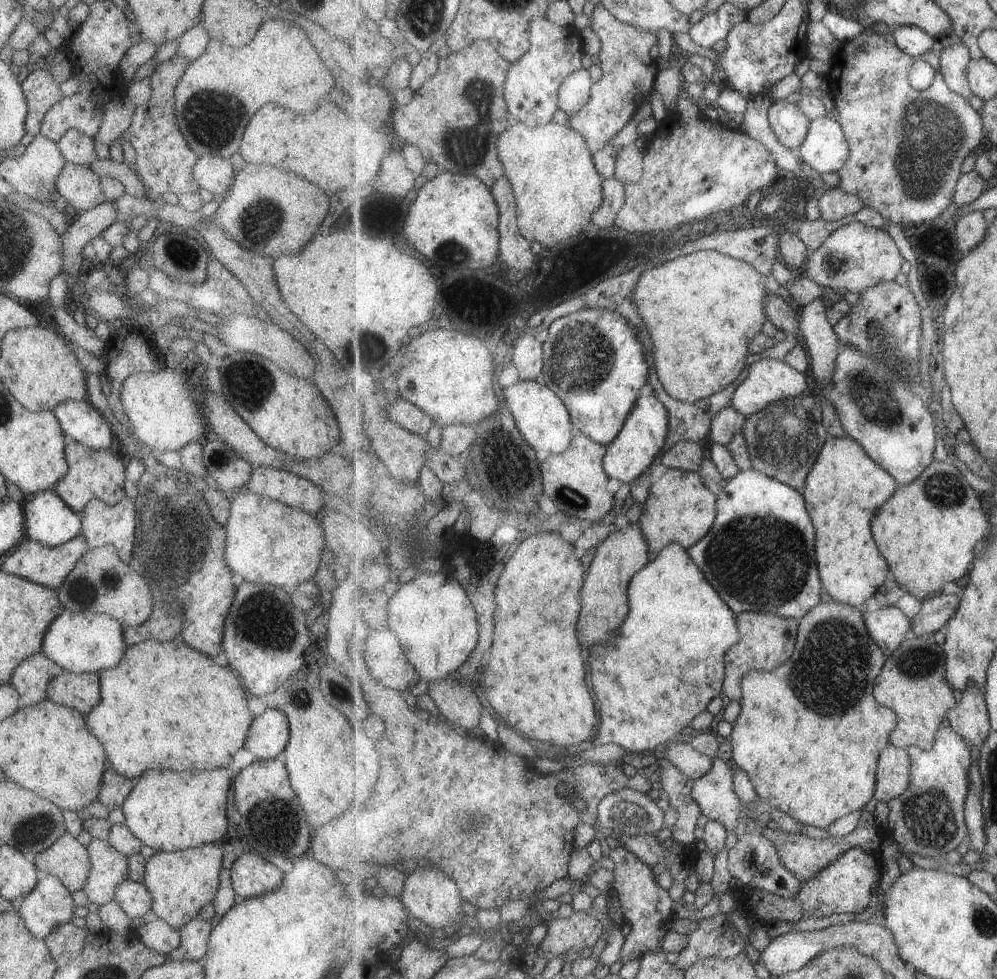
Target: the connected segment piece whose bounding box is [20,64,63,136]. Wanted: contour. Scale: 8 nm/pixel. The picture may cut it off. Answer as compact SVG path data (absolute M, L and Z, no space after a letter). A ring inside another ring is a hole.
M44 64L31 67L31 70L20 85L27 114L25 116L25 133L37 135L45 112L63 98L58 84L53 81L51 74Z

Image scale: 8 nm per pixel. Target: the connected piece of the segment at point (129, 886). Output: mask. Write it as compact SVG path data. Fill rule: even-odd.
M124 881L113 890L113 903L117 904L129 919L141 918L151 909L151 896L143 884Z

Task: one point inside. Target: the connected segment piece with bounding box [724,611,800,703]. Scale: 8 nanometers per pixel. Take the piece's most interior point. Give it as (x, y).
(768, 641)

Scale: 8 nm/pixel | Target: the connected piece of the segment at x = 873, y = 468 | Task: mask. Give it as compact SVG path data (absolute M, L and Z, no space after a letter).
M848 436L830 437L815 464L811 475L807 478L804 498L807 511L814 521L816 529L816 554L825 591L835 600L853 608L865 605L879 588L886 584L890 575L890 565L879 549L872 532L872 521L875 512L891 499L898 491L898 481L875 460L869 457L866 449L857 440Z

